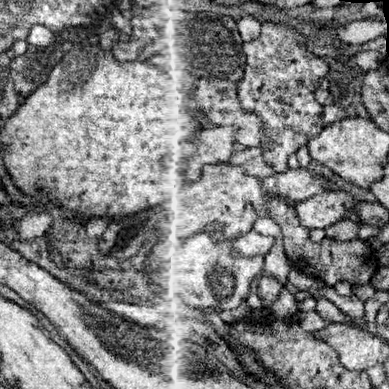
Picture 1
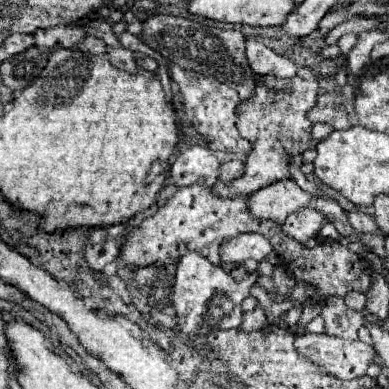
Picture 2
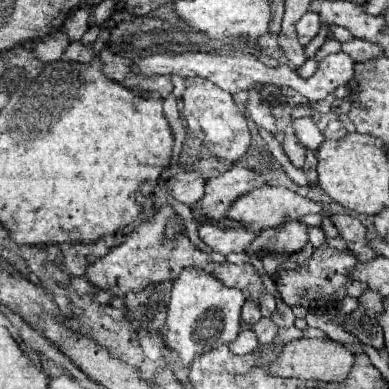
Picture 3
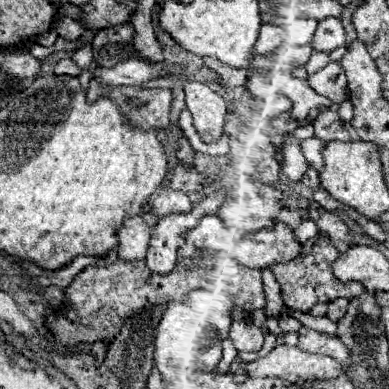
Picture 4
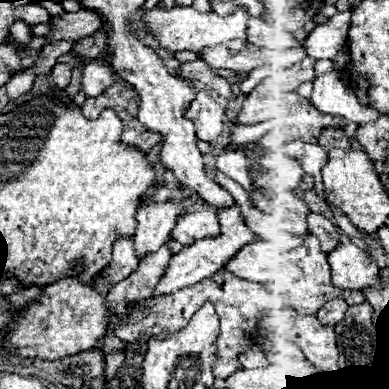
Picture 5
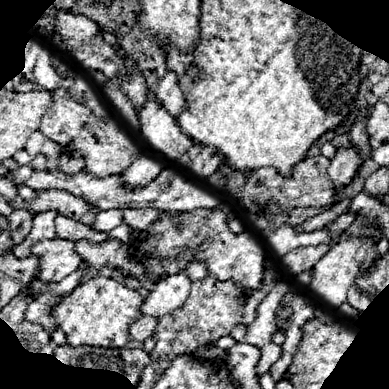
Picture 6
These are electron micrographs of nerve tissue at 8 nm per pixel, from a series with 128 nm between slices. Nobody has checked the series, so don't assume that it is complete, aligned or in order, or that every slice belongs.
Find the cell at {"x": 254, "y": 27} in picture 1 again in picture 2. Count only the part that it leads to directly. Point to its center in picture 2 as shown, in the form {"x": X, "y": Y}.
{"x": 262, "y": 61}

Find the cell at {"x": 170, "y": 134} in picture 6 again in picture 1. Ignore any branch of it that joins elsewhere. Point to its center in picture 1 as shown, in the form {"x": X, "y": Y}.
{"x": 214, "y": 146}

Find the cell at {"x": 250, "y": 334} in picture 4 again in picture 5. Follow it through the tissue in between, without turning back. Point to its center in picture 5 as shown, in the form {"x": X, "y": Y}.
{"x": 254, "y": 359}

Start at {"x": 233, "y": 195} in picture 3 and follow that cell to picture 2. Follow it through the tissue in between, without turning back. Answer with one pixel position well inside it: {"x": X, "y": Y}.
{"x": 276, "y": 122}

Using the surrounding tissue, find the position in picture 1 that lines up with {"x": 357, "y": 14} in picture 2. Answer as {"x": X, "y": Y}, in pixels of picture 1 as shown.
{"x": 357, "y": 9}

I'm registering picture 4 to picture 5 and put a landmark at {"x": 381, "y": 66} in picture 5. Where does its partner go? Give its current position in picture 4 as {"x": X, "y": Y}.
{"x": 382, "y": 66}

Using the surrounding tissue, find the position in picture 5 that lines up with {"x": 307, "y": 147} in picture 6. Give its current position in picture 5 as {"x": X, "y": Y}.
{"x": 75, "y": 132}

